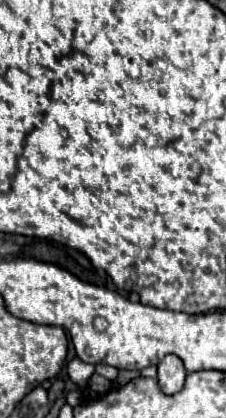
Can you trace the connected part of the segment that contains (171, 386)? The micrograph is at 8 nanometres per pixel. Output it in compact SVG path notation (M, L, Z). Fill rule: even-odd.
M169 354L159 362L157 380L165 394L177 394L185 384L185 376L187 376L187 372L183 368L183 362L177 356Z

